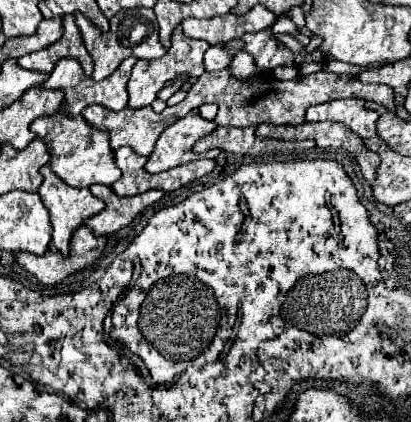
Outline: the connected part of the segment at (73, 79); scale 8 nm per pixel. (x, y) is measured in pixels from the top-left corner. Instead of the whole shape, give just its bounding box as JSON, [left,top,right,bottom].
[41,58,137,116]

